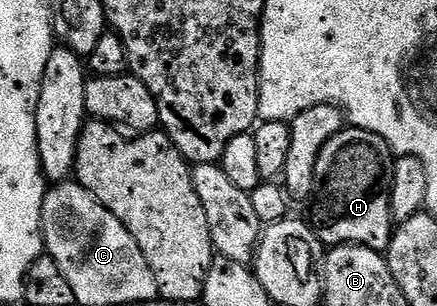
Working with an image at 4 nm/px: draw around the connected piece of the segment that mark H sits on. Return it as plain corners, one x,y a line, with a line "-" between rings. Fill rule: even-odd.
358,126
343,128
323,144
323,152
319,152
319,160
315,160
313,196
307,203
307,221
326,247
366,246
382,252
388,250
395,229
391,212
394,161
394,152
383,136
375,136
375,132
367,132

